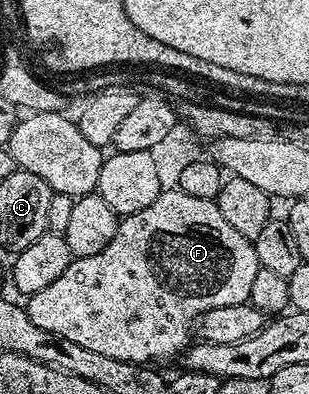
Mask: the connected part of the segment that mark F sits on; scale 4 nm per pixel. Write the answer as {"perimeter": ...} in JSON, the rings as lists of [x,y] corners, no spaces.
{"perimeter":[[[162,190],[147,210],[124,217],[117,225],[115,238],[107,242],[104,250],[74,258],[51,286],[28,297],[23,307],[31,322],[47,330],[47,334],[67,338],[67,342],[76,342],[86,350],[153,366],[158,363],[156,360],[169,360],[184,353],[191,343],[189,332],[191,336],[191,329],[207,310],[246,303],[259,267],[253,241],[243,238],[239,230],[228,224],[216,200],[191,198],[191,194],[172,191]]]}

